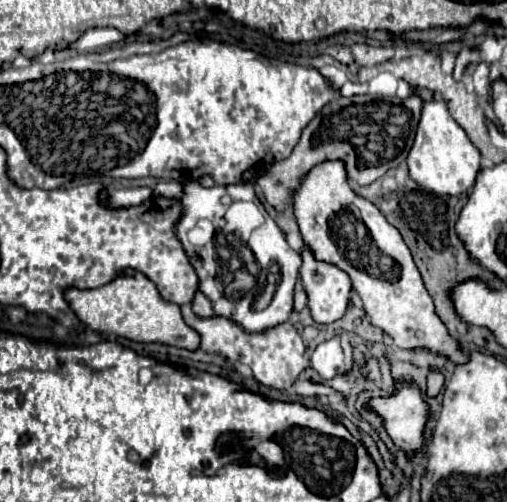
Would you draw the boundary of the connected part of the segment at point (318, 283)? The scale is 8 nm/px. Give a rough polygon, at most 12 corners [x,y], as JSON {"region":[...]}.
{"region":[[301,252],[299,276],[319,324],[349,306],[349,276]]}

